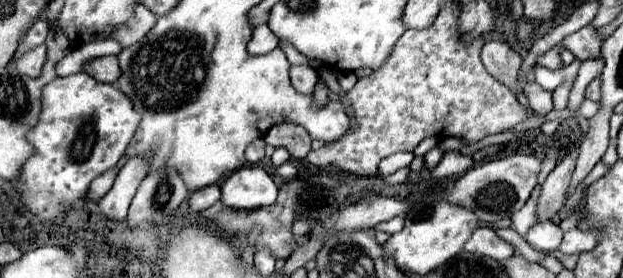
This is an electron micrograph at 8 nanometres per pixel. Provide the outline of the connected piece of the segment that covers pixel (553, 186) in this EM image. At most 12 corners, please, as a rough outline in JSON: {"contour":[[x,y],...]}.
{"contour":[[579,147],[549,173],[541,185],[539,219],[551,219],[563,207],[565,189]]}

